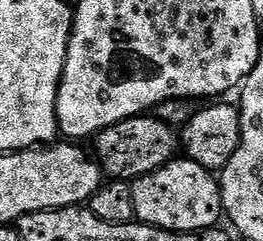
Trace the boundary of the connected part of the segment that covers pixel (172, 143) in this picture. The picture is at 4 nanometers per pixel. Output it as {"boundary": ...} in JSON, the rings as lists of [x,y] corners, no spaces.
{"boundary":[[[139,115],[124,119],[100,131],[93,138],[92,144],[94,144],[93,156],[109,180],[133,183],[175,160],[177,153],[174,152],[179,152],[180,137],[176,129],[168,123],[153,115]]]}

